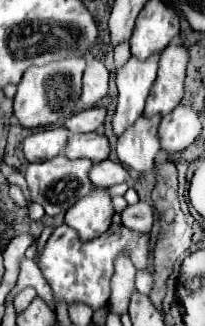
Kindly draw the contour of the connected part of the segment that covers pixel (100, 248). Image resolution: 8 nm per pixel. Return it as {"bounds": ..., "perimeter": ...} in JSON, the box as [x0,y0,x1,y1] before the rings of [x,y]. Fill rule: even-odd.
{"bounds":[39,223,149,309],"perimeter":[[[113,223],[111,231],[103,233],[93,241],[83,243],[79,241],[77,233],[73,233],[73,229],[69,229],[67,225],[59,225],[51,233],[43,253],[39,255],[39,269],[43,271],[47,283],[51,285],[55,293],[55,301],[59,299],[63,299],[65,303],[83,301],[91,309],[99,309],[107,305],[113,263],[121,251],[127,251],[131,255],[131,261],[135,263],[137,269],[145,269],[149,265],[149,235],[139,235],[123,225]]]}

